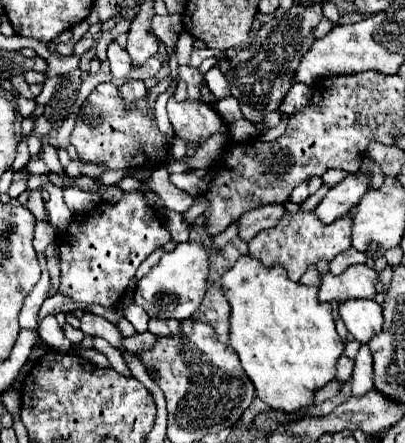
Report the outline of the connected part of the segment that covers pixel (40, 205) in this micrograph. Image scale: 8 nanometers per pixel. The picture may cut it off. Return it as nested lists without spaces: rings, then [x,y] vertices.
[[[35,189],[35,191],[29,191],[29,201],[27,201],[27,207],[35,213],[35,217],[43,223],[49,223],[47,219],[47,211],[45,211],[45,203],[43,203],[43,197],[41,197],[41,191]]]

